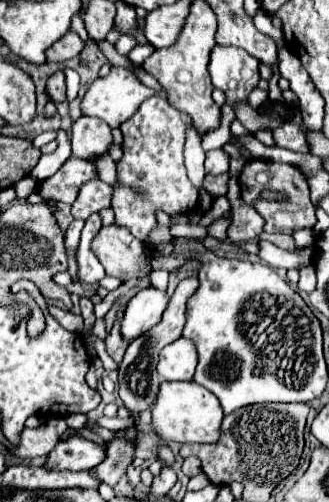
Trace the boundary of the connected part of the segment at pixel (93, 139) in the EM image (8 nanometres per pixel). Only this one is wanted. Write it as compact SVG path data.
M81 116L73 124L71 132L71 154L83 160L95 160L95 156L107 154L113 144L111 128L103 124L103 120L93 120L89 116Z

